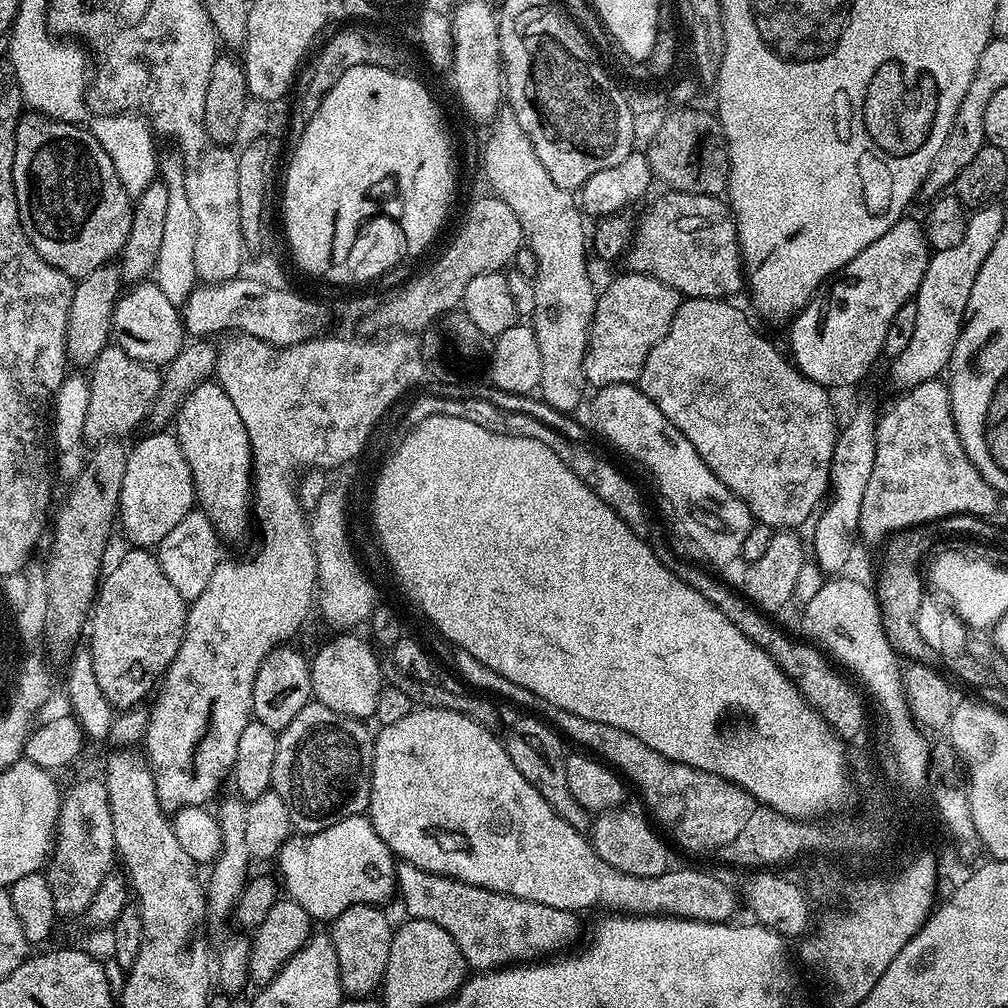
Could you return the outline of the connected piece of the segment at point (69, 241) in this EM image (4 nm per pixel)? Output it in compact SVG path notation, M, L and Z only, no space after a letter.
M101 145L96 148L82 146L82 150L78 154L76 152L76 148L68 148L68 158L60 158L60 192L52 194L50 200L36 200L28 196L28 192L20 192L16 196L24 233L27 234L34 250L38 250L38 254L46 262L50 262L50 266L73 278L90 274L90 270L98 270L103 264L115 261L119 257L130 234L133 205L128 191L124 189L114 170L110 154L106 154Z

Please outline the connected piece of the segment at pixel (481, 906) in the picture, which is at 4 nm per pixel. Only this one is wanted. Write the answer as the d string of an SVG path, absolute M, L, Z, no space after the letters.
M397 863L396 887L398 900L400 896L405 910L408 911L407 915L414 920L434 922L446 929L450 938L458 942L458 950L462 950L462 958L468 963L469 969L477 973L506 968L517 962L539 961L549 954L559 953L560 944L572 944L580 936L581 917L577 913L558 910L554 906L542 906L542 902L530 902L501 892L491 892L449 876L423 872L413 864Z

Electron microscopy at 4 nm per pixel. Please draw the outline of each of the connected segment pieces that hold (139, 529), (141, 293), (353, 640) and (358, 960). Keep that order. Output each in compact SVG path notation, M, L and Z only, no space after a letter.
M171 431L156 432L153 436L138 441L136 445L131 445L126 458L126 472L122 474L118 509L118 524L119 527L124 527L124 536L129 540L129 545L145 550L160 545L162 538L166 538L166 534L170 534L170 530L174 530L174 526L178 526L178 522L182 522L182 518L193 511L196 503L194 478L190 474L180 443Z
M155 282L133 284L117 299L113 307L111 339L115 347L126 350L126 354L138 362L167 366L186 343L181 309L170 302L166 294L162 294Z
M336 634L311 657L312 695L315 703L330 706L343 716L349 716L361 722L374 717L374 705L382 687L380 656L377 649L360 634Z
M355 904L348 907L331 923L330 935L338 954L338 970L345 997L368 998L381 987L386 974L386 962L390 962L390 942L393 925L379 905Z

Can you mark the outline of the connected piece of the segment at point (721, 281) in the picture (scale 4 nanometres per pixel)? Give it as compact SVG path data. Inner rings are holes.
M677 190L665 191L665 196L660 196L652 204L652 209L645 214L634 228L634 235L631 244L628 246L626 253L626 261L628 260L627 271L632 274L641 276L653 276L655 280L661 280L664 284L668 284L673 290L680 293L684 298L710 298L711 300L722 300L725 298L736 298L741 291L746 288L746 277L744 275L744 259L740 257L740 239L736 233L736 218L732 215L732 209L719 195L707 196L702 193L686 193Z

